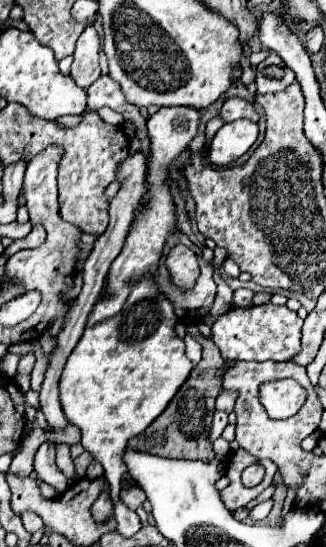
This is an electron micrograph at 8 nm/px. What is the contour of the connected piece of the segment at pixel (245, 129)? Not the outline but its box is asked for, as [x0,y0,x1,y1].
[209,118,259,166]

